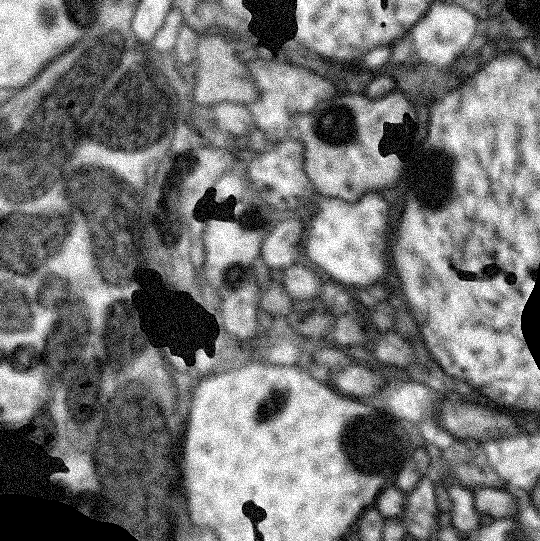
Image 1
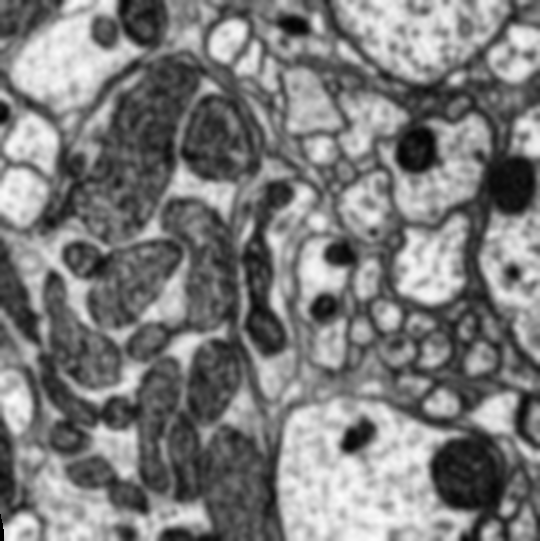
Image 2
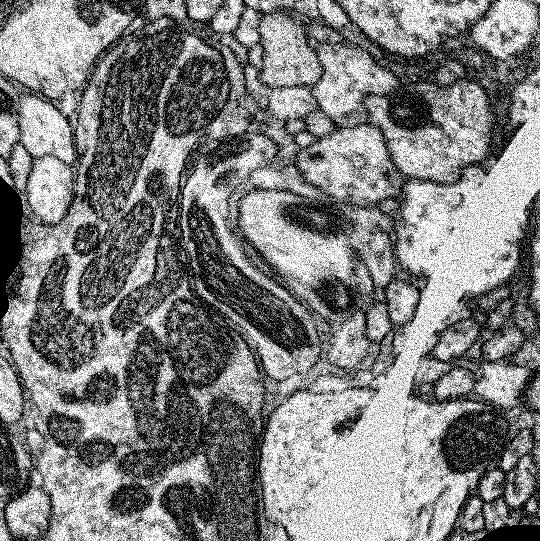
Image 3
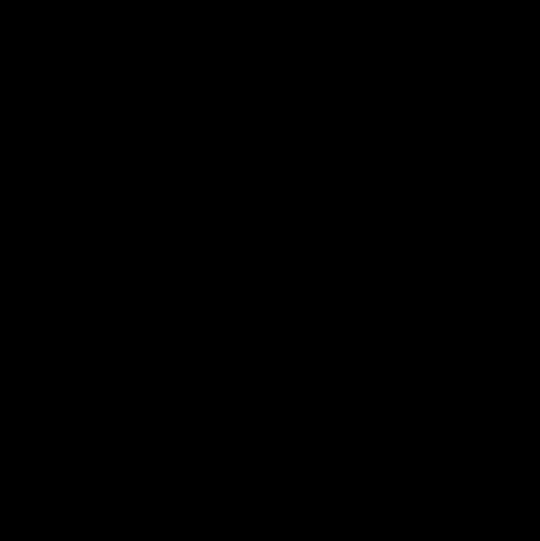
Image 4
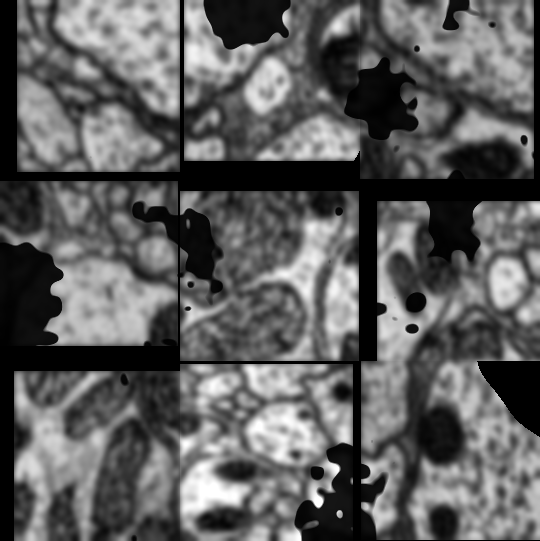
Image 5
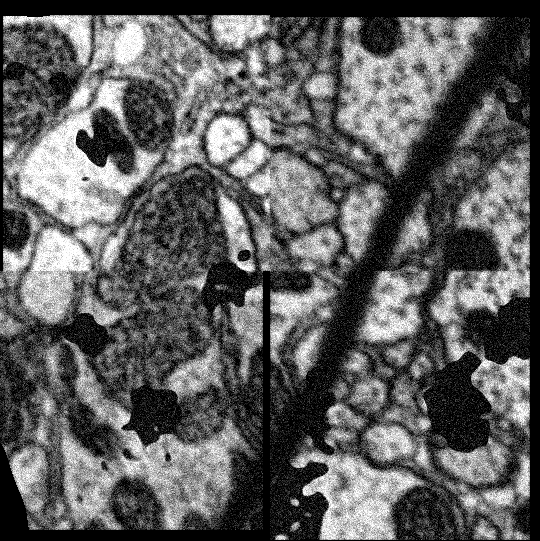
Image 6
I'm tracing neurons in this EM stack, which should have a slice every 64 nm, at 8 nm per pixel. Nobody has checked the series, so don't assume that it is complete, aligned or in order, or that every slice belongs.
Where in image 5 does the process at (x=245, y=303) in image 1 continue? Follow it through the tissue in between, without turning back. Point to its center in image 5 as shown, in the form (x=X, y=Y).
(x=74, y=208)

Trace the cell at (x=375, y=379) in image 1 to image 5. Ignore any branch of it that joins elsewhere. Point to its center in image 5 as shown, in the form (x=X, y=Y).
(x=152, y=256)

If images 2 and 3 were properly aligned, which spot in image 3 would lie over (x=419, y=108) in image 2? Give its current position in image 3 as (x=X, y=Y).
(x=411, y=72)

